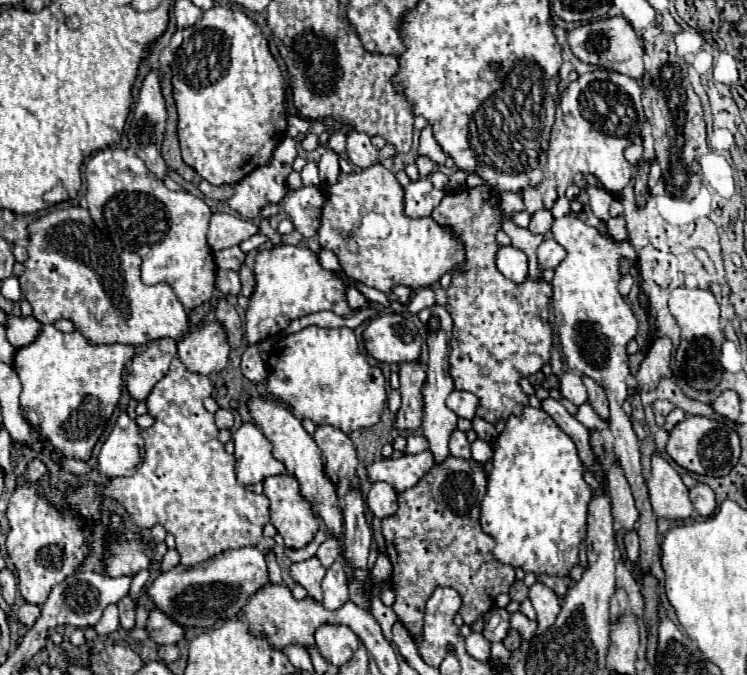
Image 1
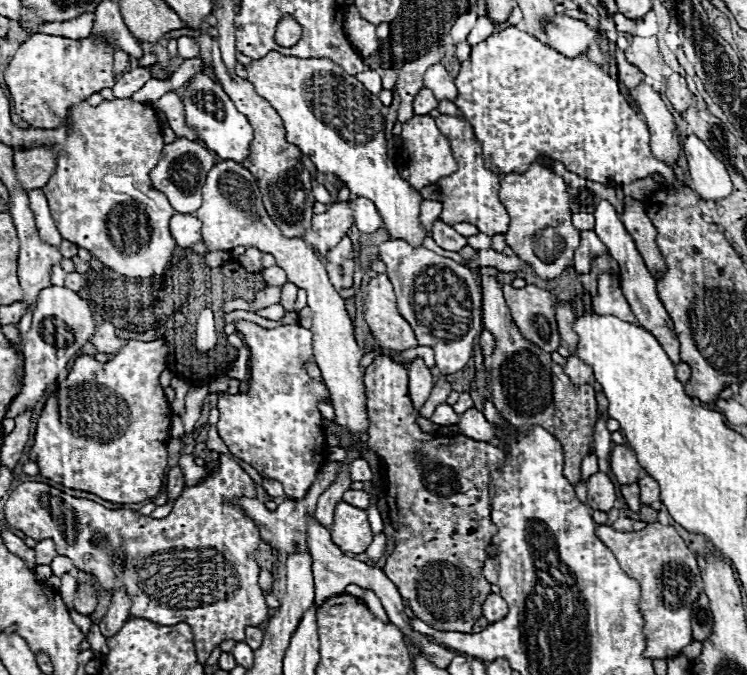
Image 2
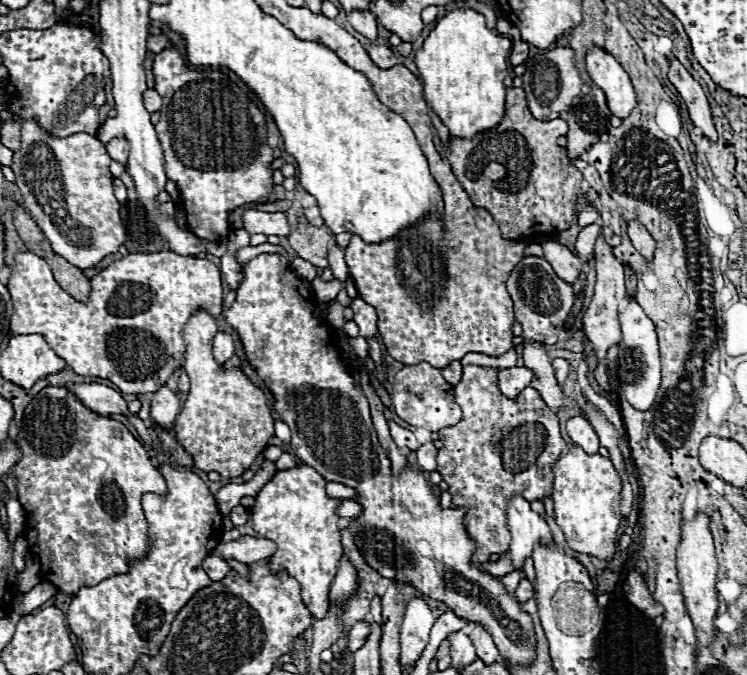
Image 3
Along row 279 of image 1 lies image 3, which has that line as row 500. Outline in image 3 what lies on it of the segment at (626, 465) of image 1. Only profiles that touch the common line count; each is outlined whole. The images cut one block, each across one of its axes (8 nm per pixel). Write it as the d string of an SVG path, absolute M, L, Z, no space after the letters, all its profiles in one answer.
M580 446L570 448L554 464L554 518L572 550L610 562L616 552L616 530L620 526L620 476L610 458L586 454Z

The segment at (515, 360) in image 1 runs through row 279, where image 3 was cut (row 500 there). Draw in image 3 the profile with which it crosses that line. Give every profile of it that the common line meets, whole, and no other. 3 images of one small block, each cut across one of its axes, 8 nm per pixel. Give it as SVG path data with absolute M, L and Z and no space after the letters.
M466 366L462 380L454 386L456 402L462 408L462 420L454 426L442 428L444 446L438 450L438 472L448 482L448 492L452 494L452 506L466 506L466 530L476 544L472 560L476 564L488 562L492 554L502 554L510 544L510 530L506 526L506 504L514 494L522 494L530 500L540 500L552 492L552 466L564 450L566 442L560 434L556 414L542 402L534 388L522 390L518 398L506 398L500 394L496 384L496 368Z

